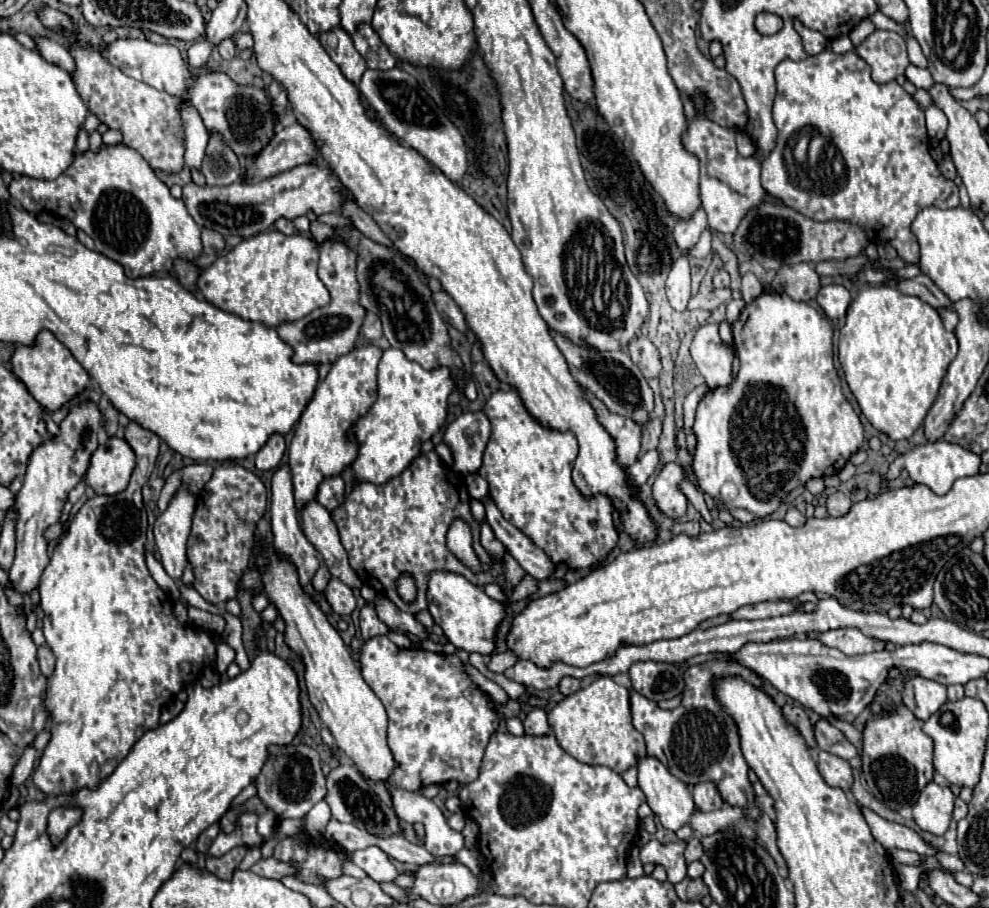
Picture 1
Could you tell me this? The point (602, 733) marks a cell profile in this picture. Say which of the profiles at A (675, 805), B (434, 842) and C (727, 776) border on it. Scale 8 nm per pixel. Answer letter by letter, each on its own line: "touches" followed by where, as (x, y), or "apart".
A: touches (639, 757)
B: apart
C: touches (634, 726)

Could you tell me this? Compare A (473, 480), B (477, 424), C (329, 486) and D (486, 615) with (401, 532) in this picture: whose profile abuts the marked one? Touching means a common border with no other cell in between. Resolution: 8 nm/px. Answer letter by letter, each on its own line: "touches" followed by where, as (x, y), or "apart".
A: touches (466, 487)
B: touches (457, 471)
C: touches (339, 505)
D: touches (450, 571)

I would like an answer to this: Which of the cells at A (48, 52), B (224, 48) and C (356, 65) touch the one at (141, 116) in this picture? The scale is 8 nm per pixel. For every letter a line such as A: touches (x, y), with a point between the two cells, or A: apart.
A: touches (74, 60)
B: apart
C: apart

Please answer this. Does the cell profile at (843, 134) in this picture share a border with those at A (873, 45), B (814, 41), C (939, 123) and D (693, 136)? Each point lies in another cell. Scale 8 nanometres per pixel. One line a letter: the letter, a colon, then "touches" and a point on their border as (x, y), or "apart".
A: touches (870, 69)
B: touches (817, 53)
C: touches (925, 125)
D: touches (760, 178)

